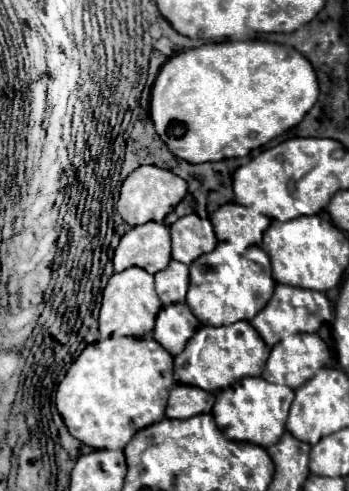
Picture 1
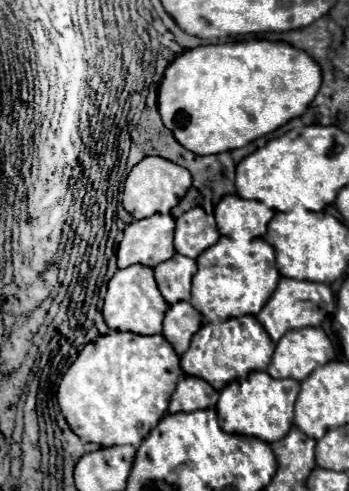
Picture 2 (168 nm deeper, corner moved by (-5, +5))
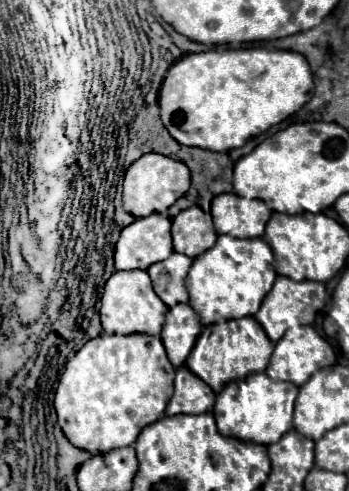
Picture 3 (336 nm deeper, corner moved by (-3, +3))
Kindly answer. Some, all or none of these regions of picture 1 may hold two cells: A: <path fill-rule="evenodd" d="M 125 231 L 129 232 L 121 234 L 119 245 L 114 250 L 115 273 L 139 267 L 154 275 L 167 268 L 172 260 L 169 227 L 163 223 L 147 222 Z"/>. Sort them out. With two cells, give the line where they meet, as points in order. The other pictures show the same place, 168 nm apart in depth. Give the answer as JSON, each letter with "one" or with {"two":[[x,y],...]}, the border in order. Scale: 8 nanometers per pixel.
{"A":"one"}

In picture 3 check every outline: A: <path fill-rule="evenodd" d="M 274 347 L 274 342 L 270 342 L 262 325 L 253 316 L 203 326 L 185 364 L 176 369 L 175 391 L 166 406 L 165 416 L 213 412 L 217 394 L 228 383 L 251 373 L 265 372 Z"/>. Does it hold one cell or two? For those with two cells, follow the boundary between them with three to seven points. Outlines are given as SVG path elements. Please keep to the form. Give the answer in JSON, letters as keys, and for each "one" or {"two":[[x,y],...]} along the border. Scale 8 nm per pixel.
{"A":{"two":[[184,365],[205,382],[216,394]]}}

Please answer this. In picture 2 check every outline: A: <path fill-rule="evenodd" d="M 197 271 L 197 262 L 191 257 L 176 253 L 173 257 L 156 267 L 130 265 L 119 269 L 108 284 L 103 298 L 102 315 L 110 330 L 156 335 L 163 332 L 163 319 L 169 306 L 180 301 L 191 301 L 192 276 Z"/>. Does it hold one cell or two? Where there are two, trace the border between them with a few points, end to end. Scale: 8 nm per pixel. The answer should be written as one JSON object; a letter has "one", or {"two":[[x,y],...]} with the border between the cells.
{"A":{"two":[[153,268],[155,283],[160,295],[169,305]]}}

